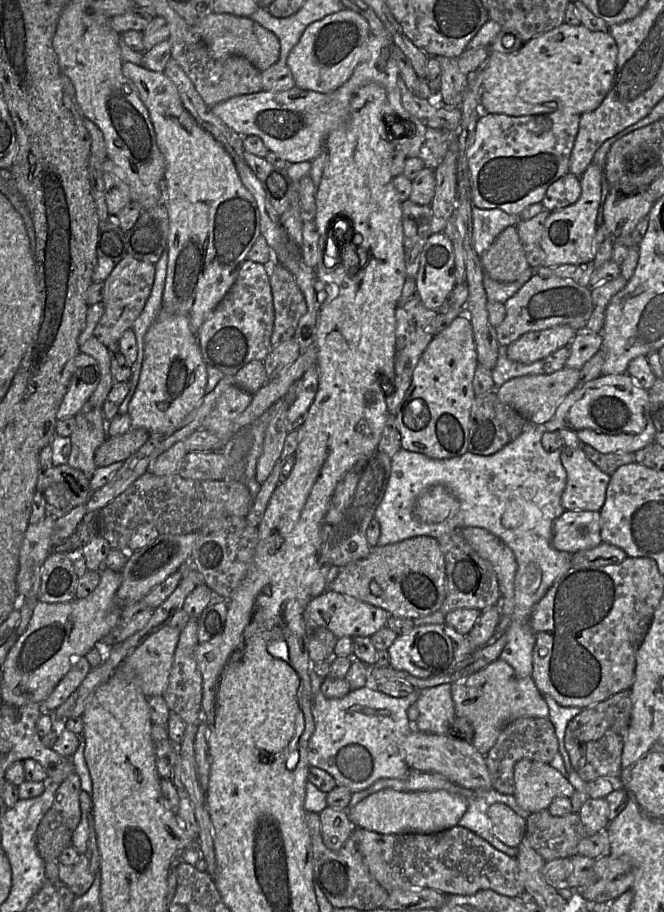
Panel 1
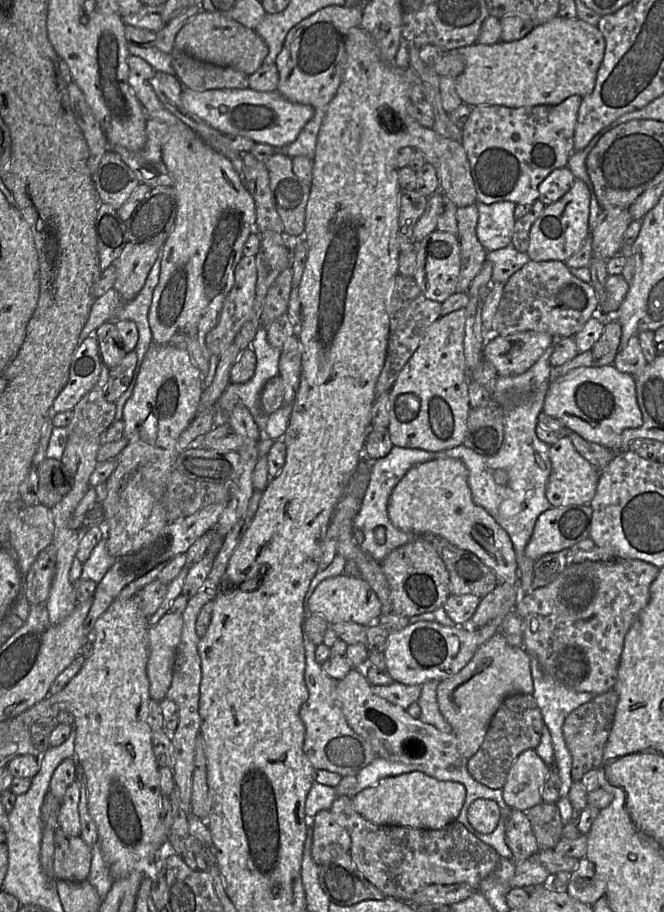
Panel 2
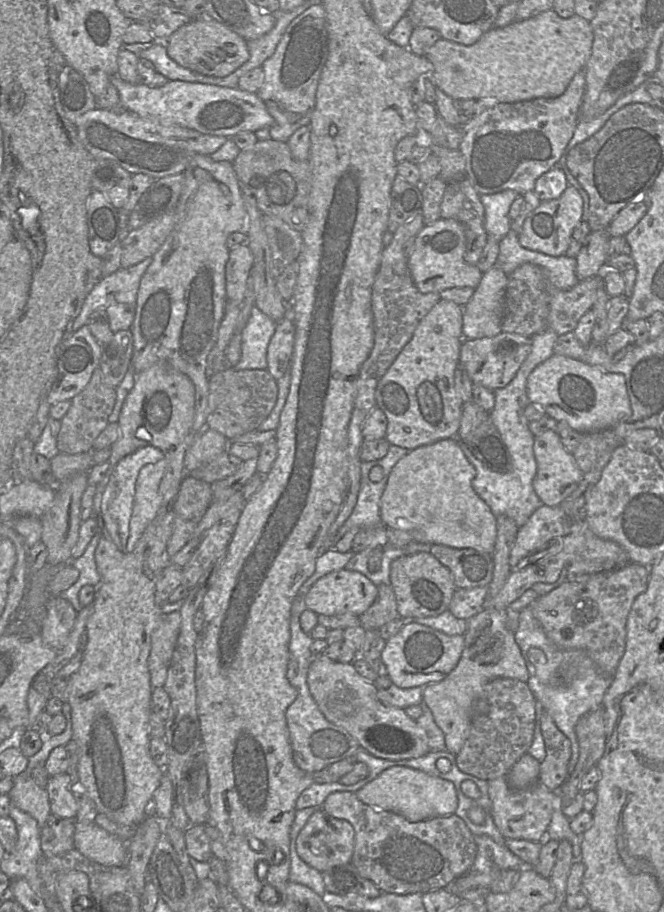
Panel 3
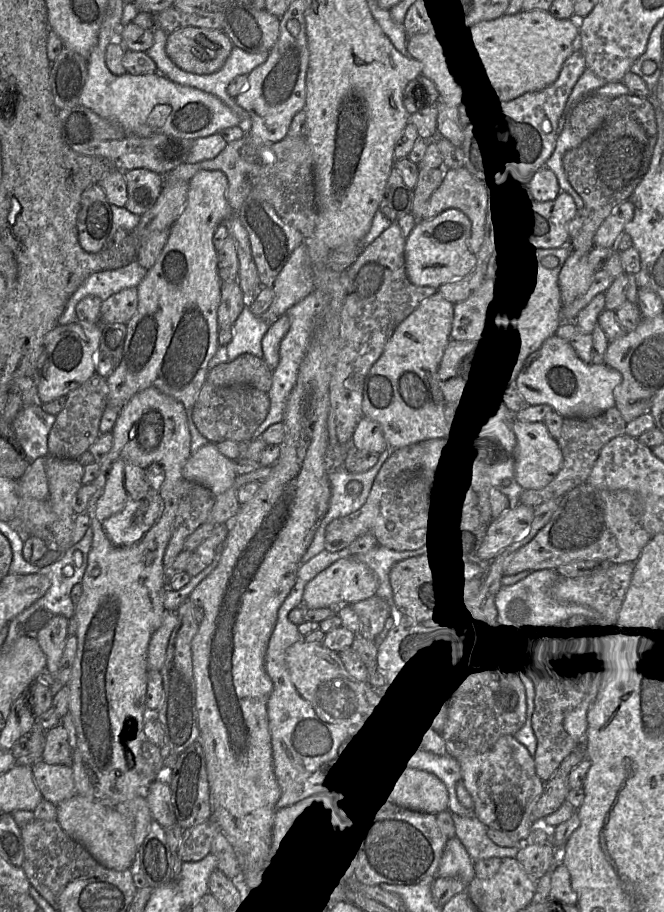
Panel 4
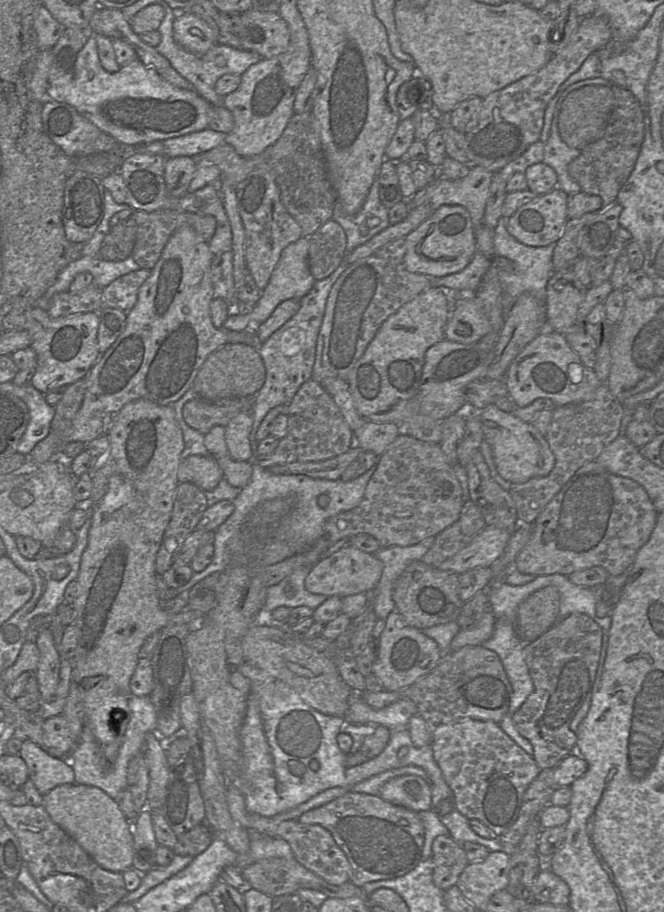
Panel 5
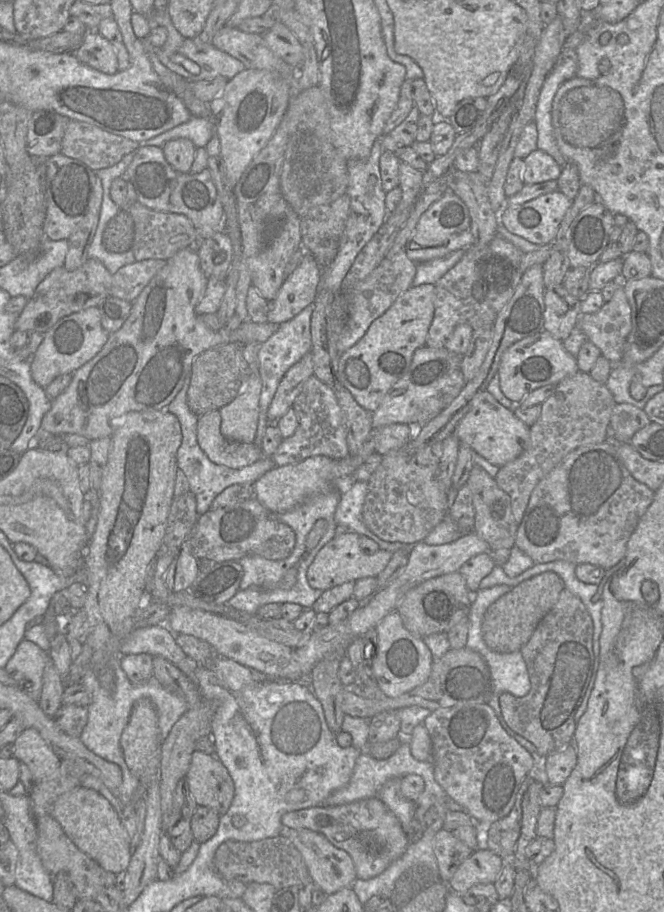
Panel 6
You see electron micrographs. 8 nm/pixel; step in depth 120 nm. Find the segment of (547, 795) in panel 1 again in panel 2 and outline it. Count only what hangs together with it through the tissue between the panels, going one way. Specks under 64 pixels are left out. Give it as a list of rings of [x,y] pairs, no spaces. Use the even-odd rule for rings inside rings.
[[[534,749],[520,753],[513,761],[503,786],[502,797],[511,808],[523,812],[542,802],[542,788],[550,767]]]

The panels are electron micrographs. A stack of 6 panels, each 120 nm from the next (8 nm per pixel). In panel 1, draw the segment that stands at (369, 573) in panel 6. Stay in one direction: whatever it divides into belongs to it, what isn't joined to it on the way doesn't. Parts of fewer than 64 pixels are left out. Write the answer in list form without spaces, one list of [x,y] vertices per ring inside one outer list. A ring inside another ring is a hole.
[[[327,589],[324,593],[310,599],[306,606],[306,618],[314,627],[330,630],[336,638],[371,637],[386,626],[390,614],[377,606],[358,600],[354,597]]]

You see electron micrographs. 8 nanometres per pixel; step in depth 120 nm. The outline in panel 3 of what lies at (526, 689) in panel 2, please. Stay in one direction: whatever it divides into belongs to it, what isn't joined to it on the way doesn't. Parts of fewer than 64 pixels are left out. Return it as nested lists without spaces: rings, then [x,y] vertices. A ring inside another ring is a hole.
[[[482,609],[467,620],[463,637],[464,648],[455,668],[444,679],[426,685],[422,691],[422,701],[431,710],[436,724],[443,731],[447,751],[454,756],[459,753],[469,735],[472,717],[488,711],[484,686],[496,678],[512,678],[526,683],[529,679],[514,634],[506,626],[506,609]]]

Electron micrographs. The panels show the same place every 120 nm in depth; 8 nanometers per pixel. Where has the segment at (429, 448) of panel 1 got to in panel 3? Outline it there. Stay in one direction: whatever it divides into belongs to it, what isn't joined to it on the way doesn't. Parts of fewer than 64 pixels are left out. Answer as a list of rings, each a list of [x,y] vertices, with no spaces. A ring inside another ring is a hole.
[[[440,299],[421,319],[411,339],[377,383],[376,406],[387,418],[385,438],[395,446],[412,450],[446,438],[456,438],[463,411],[463,401],[455,390],[454,373],[459,363],[462,334],[462,307]]]

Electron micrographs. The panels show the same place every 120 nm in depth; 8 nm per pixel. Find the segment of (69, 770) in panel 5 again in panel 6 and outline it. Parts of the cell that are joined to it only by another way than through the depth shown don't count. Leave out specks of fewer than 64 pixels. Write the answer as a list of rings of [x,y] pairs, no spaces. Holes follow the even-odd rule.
[[[34,728],[23,729],[13,742],[13,754],[29,767],[35,782],[47,779],[60,766],[60,758]]]

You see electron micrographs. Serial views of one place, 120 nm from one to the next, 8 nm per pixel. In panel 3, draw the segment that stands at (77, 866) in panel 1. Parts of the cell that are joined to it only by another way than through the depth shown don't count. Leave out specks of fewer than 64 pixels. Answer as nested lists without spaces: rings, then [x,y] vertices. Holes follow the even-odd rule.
[[[50,814],[41,827],[40,839],[44,856],[62,855],[75,848],[75,821]]]

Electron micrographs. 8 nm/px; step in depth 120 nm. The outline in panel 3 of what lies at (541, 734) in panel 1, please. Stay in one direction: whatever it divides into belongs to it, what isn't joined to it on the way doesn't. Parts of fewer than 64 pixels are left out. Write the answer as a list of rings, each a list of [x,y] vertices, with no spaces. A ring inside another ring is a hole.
[[[496,678],[484,686],[488,704],[486,713],[475,714],[463,747],[456,754],[458,768],[481,780],[506,776],[512,765],[528,753],[535,728],[535,698],[526,682],[512,678]]]

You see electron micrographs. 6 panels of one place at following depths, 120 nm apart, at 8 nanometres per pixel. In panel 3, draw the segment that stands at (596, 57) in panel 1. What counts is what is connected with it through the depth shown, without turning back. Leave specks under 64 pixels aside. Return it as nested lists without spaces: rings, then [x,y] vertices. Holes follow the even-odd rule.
[[[551,9],[529,19],[514,21],[502,28],[492,27],[471,45],[440,38],[427,51],[425,58],[434,66],[430,74],[434,85],[458,102],[474,99],[516,103],[562,95],[573,76],[585,70],[592,52],[593,39],[593,29],[589,21],[576,14],[562,18]]]

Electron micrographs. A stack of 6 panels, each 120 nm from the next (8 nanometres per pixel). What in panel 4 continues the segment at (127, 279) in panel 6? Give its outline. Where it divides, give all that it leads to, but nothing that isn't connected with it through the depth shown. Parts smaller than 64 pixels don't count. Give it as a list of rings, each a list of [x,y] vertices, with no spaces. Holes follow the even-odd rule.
[[[126,288],[102,301],[100,325],[127,324],[136,312],[138,304],[137,288]]]

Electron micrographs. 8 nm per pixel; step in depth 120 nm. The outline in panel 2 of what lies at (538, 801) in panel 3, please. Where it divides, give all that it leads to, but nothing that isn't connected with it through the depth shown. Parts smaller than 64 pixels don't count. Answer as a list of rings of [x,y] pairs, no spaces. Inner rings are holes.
[[[512,809],[505,823],[505,841],[515,864],[528,860],[538,852],[539,847],[525,812]]]

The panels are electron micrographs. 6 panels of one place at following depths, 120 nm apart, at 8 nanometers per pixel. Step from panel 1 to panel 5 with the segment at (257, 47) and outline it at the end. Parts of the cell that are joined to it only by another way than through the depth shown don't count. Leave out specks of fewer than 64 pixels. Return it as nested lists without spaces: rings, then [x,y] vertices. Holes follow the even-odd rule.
[[[178,12],[173,21],[173,40],[186,51],[200,57],[218,42],[214,31],[190,12]]]

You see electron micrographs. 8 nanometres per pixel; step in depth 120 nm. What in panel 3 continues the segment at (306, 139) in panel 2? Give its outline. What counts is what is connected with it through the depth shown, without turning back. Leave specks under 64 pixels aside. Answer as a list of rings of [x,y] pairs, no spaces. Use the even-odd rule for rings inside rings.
[[[321,4],[312,5],[288,25],[273,55],[261,65],[264,71],[264,82],[256,94],[274,119],[274,124],[268,129],[271,140],[287,143],[298,128],[309,126],[315,108],[319,79],[327,61],[328,52],[329,39],[325,26],[325,10]]]

